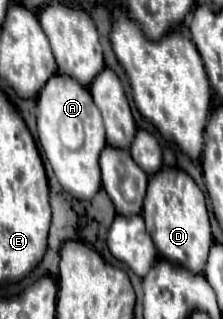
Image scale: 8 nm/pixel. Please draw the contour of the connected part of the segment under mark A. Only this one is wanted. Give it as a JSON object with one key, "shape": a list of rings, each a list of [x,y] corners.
{"shape":[[[55,73],[37,95],[37,131],[43,153],[63,191],[77,199],[91,199],[101,189],[99,153],[107,145],[105,127],[87,87],[69,75]]]}

